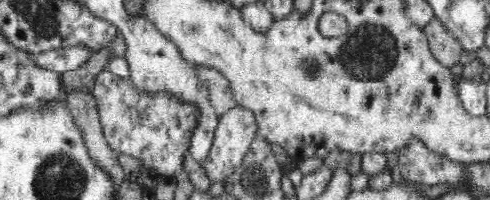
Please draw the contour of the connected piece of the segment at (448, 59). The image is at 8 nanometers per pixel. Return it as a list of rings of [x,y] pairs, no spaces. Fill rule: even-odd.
[[[433,18],[433,21],[423,30],[430,52],[443,67],[449,69],[459,63],[459,58],[464,49],[438,19]]]

